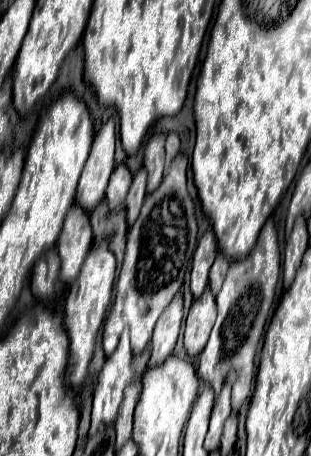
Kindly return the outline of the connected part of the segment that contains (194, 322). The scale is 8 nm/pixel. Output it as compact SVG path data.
M207 287L203 297L199 297L193 305L191 311L187 315L187 323L185 323L185 349L189 353L189 357L197 357L207 339L209 339L209 331L215 323L215 297L211 293L211 289Z

